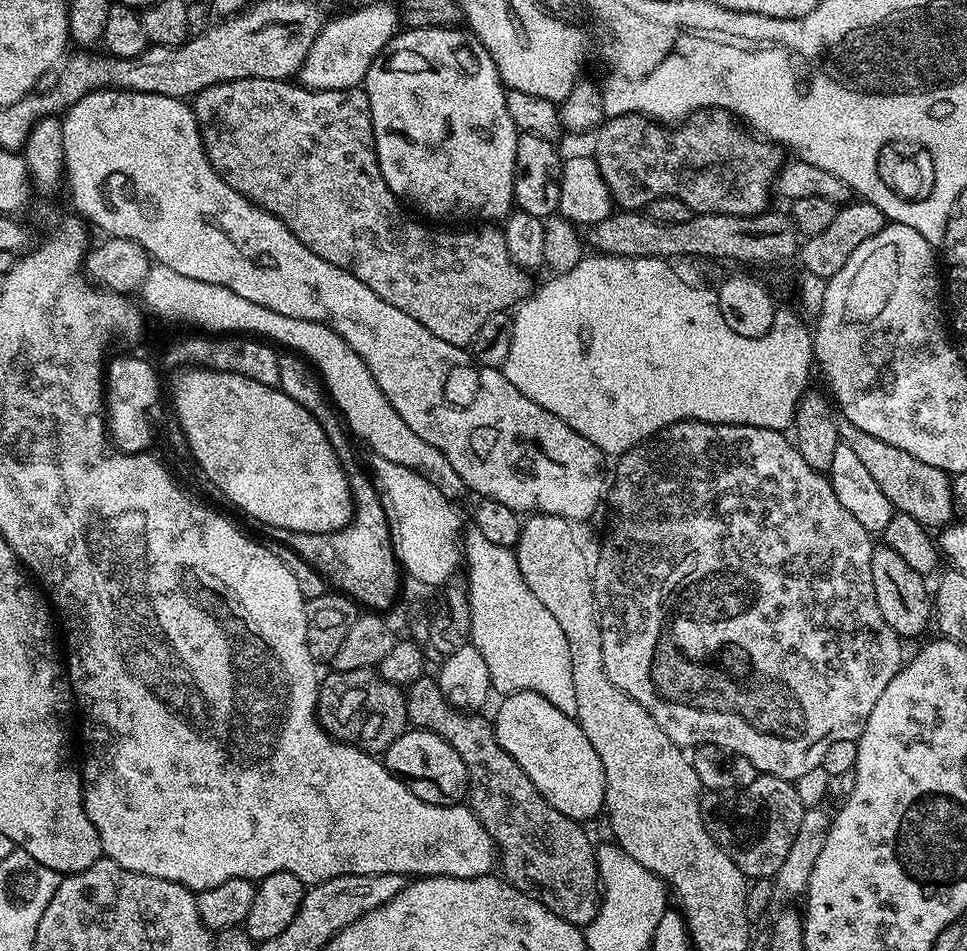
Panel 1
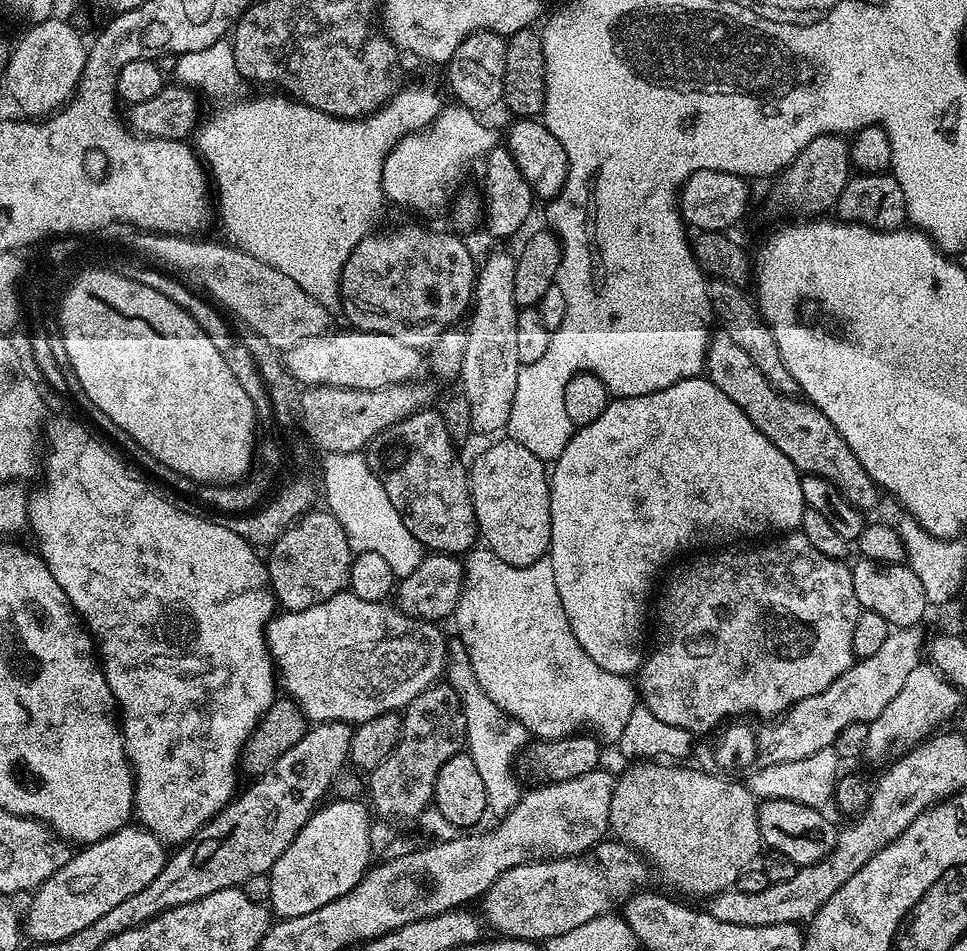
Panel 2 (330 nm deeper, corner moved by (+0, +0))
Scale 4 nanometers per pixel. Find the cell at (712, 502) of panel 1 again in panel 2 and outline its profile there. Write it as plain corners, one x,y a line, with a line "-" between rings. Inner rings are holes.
799,530
781,535
777,540
780,541
777,542
776,548
768,544
765,548
754,549
749,556
704,556
701,560
692,560
677,576
669,578
668,585
664,588
664,597
660,600
660,609
657,612
655,609
654,612
654,620
655,616
657,620
656,645
653,648
651,645
638,673
639,699
651,714
662,719
667,725
699,734
699,732
708,732
711,728
719,729
729,718
747,717
744,716
747,712
752,718
776,718
790,706
802,702
802,698
810,698
810,694
822,694
826,686
830,686
852,667
854,625
858,622
862,609
858,598
854,598
854,578
851,567
844,560
826,558
826,554
818,554
818,550
810,546
810,542

